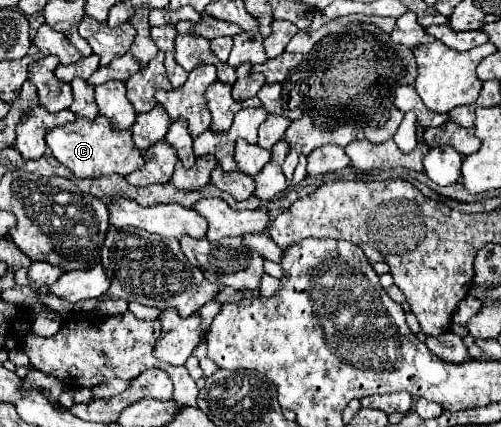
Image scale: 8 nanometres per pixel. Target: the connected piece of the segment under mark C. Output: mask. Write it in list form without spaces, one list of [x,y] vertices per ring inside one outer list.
[[[96,117],[94,121],[90,119],[76,119],[74,123],[70,125],[64,125],[64,127],[56,127],[52,131],[46,133],[46,145],[48,149],[52,151],[52,155],[74,175],[74,177],[100,177],[100,175],[112,175],[112,173],[118,173],[118,175],[128,175],[128,173],[134,173],[138,169],[142,169],[144,165],[144,159],[142,159],[142,153],[134,147],[132,143],[132,133],[130,131],[116,131],[110,127],[110,123],[106,121],[106,117]]]

